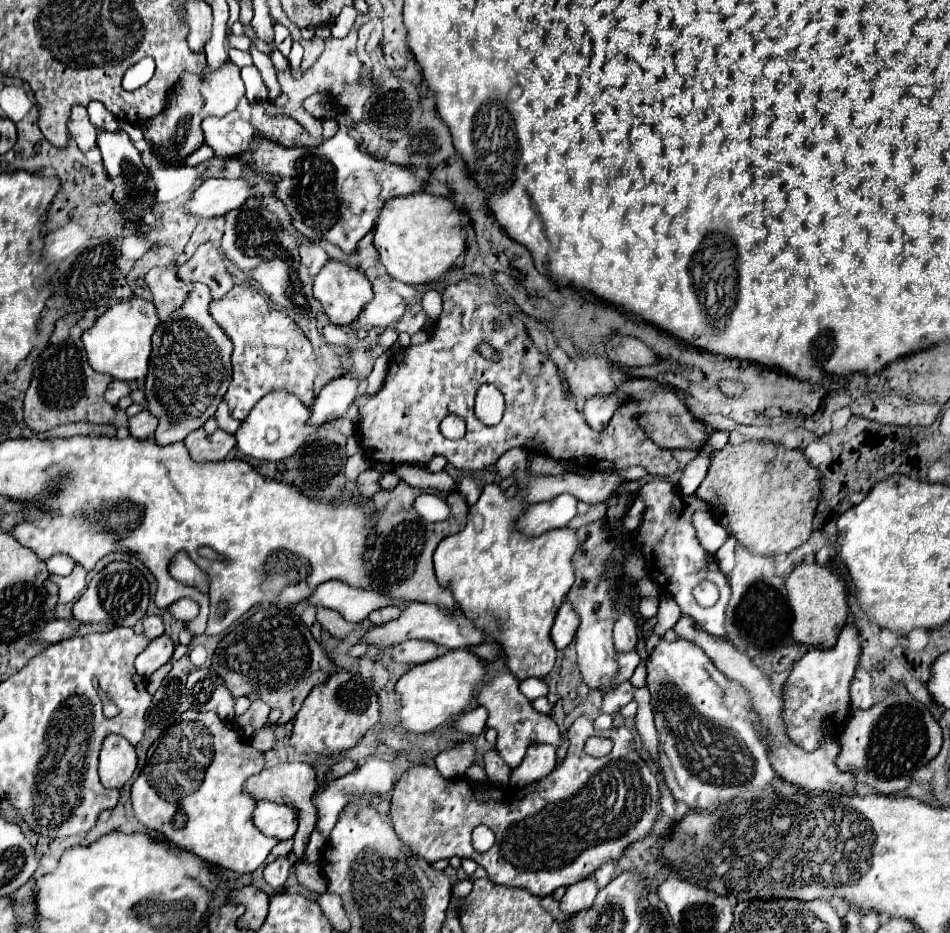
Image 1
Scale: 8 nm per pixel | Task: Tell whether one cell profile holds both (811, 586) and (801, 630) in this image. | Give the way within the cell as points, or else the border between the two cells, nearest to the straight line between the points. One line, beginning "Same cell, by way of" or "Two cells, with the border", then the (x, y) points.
Same cell, by way of (802, 620)

